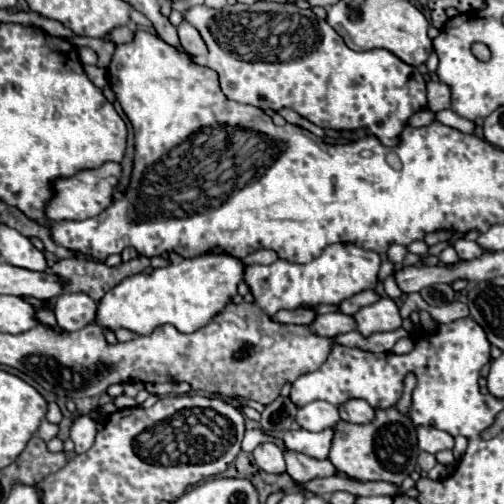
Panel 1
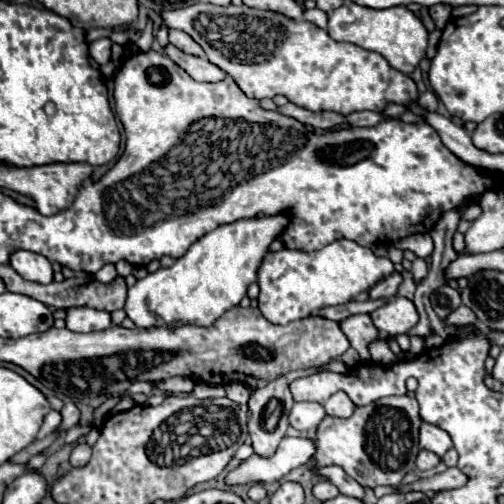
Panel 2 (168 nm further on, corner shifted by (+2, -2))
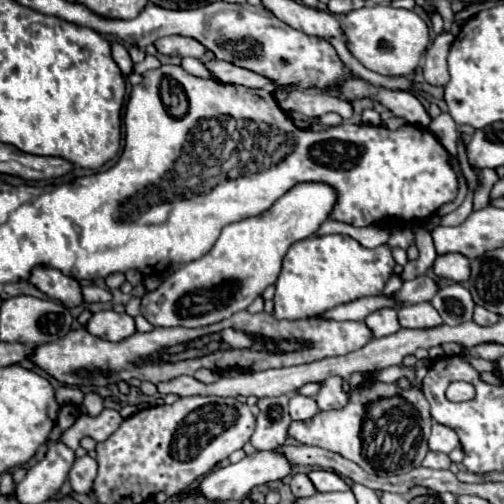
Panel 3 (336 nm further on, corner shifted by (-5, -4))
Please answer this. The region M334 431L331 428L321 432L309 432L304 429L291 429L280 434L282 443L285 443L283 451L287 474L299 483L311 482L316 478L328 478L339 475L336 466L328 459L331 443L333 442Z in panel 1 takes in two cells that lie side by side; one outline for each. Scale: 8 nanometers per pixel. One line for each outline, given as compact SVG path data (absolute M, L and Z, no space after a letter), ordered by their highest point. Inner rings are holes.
M331 428L321 432L309 432L304 429L291 429L280 434L285 451L297 451L310 458L328 459L334 431Z
M283 451L287 474L299 483L311 482L316 478L328 478L339 475L336 466L330 460L310 458L297 451Z

